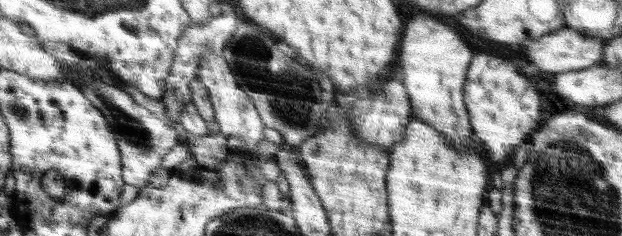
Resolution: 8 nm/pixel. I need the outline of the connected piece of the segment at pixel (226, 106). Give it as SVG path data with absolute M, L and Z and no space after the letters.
M210 50L205 55L201 55L197 75L201 83L208 89L211 105L215 111L215 120L220 126L219 133L243 140L245 144L242 153L248 161L252 161L249 152L253 151L253 148L265 139L263 135L265 126L262 124L253 102L238 86L230 67L221 55L215 55Z

